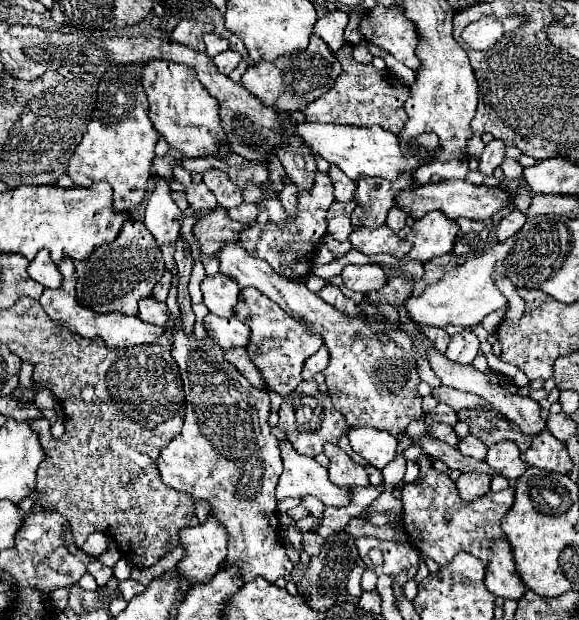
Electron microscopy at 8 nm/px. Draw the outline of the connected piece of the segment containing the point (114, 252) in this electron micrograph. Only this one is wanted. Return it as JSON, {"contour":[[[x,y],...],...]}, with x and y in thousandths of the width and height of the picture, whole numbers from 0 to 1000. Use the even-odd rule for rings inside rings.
{"contour":[[[226,352],[206,371],[206,381],[192,394],[178,394],[157,406],[150,419],[130,423],[133,435],[133,481],[140,490],[161,497],[164,503],[212,503],[219,510],[240,510],[237,487],[254,481],[264,461],[278,452],[285,439],[285,423],[278,416],[275,394],[250,361]]]}

